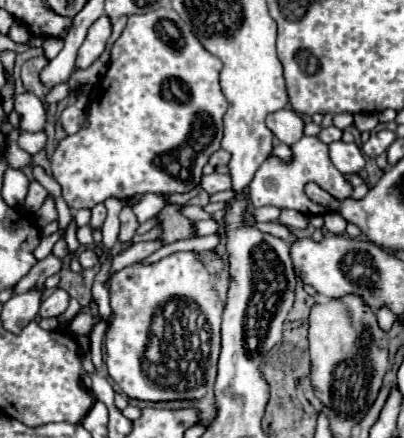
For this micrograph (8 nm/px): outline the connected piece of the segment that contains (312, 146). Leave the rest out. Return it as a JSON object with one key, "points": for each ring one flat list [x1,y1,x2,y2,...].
{"points":[[304,136,302,140,298,140,296,144,292,144,292,152,294,158,290,164,280,162,278,158,268,158,262,162,262,166,258,168,258,172,254,174,252,182,250,182,250,200,256,208,260,206,276,206,276,208,294,208,306,216,312,214,326,214,328,210,320,204,314,204,312,200,308,200,308,196,304,196,304,186,306,182,316,182,320,184,324,190,328,190,332,196,336,198,348,198,354,192,354,186,346,180,346,176,334,168,334,164,328,158,328,146,316,138,316,136]]}

